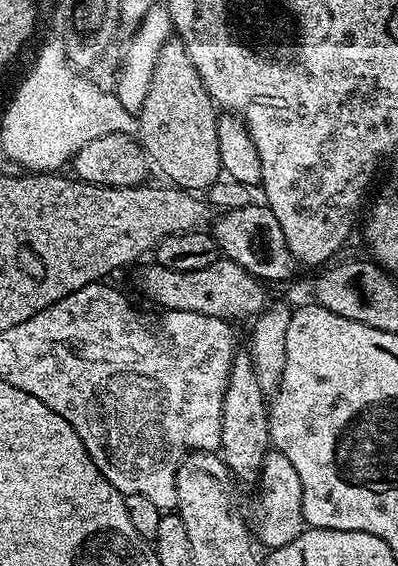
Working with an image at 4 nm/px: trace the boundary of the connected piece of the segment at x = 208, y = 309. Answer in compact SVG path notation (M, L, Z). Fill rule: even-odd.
M221 259L210 263L210 267L202 267L198 271L170 271L166 267L155 263L149 263L140 273L140 289L156 305L161 305L161 310L167 311L198 311L202 315L214 315L225 319L232 317L255 318L257 313L261 313L266 304L264 298L265 286L260 278L250 275L233 261Z

